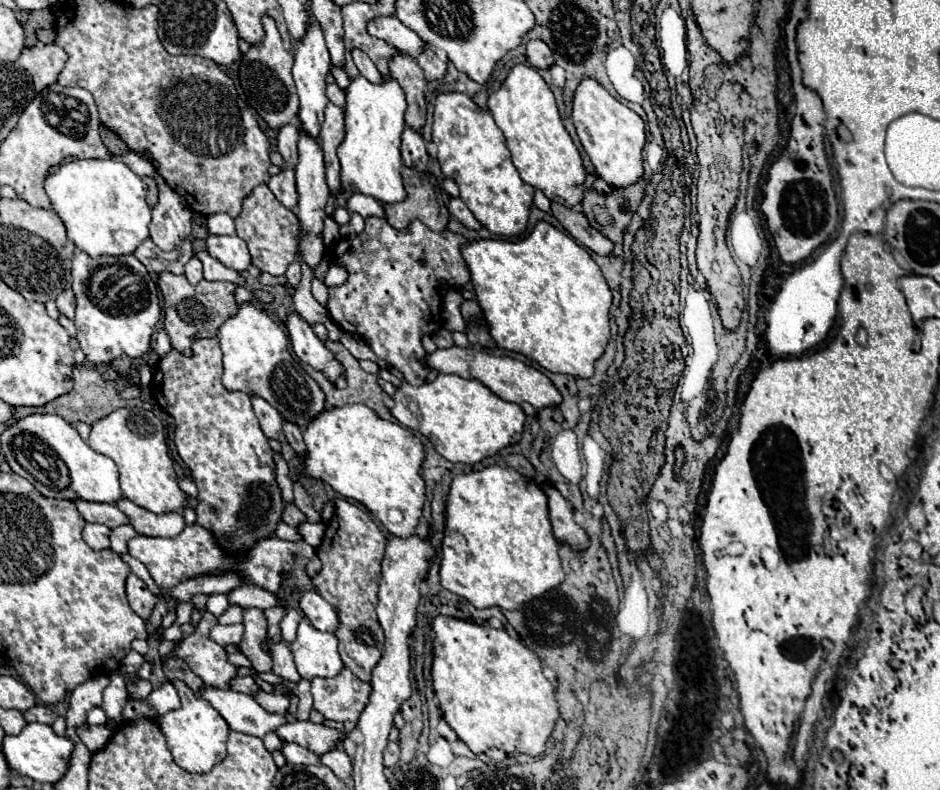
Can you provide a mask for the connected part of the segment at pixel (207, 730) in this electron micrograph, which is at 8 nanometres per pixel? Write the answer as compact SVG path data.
M175 680L173 686L179 692L181 698L181 708L179 710L171 710L165 716L161 716L157 722L163 730L163 734L167 736L167 746L175 758L175 762L189 770L189 772L209 772L215 764L221 764L221 760L227 754L225 742L227 742L227 734L229 734L229 726L227 722L221 718L221 714L203 698L197 698L195 692L181 680Z

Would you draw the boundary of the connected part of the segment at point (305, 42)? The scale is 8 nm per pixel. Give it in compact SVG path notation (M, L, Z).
M309 18L309 30L305 34L303 40L293 40L295 46L295 66L293 66L293 80L297 86L297 94L301 100L301 108L299 108L299 128L301 132L305 132L311 138L319 138L319 130L321 130L321 122L323 122L323 110L327 106L327 96L325 96L325 76L331 70L331 58L325 46L325 38L323 32L319 28L319 24L315 22L315 18Z

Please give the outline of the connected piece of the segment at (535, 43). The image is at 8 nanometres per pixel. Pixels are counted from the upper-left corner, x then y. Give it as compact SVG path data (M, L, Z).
M529 40L527 42L527 60L535 68L551 68L553 66L553 52L543 40Z

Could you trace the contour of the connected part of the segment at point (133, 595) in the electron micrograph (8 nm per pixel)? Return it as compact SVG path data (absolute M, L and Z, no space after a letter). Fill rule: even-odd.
M129 574L129 578L127 578L127 600L129 600L129 606L143 620L149 620L149 616L153 612L153 606L157 602L157 598L147 590L145 582L141 578L137 578L135 574Z

